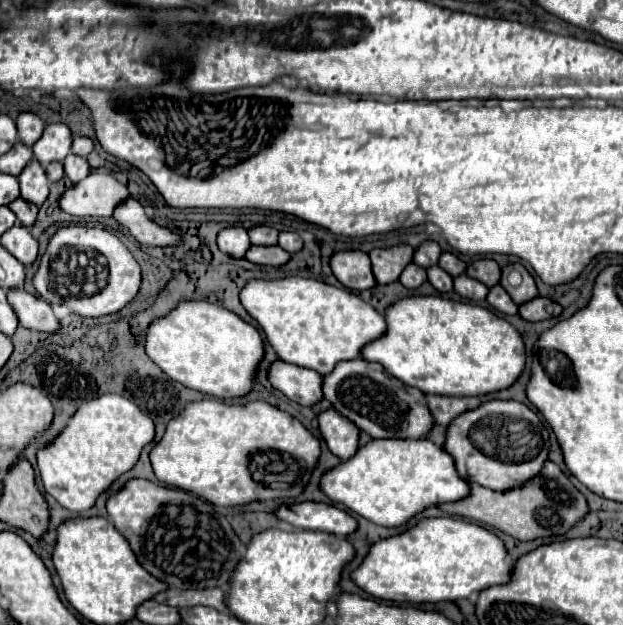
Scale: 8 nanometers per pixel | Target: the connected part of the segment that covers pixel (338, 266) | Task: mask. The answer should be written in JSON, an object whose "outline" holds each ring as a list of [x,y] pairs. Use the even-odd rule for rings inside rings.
{"outline":[[[343,251],[331,257],[333,275],[347,287],[347,289],[371,289],[377,285],[371,273],[371,261],[361,251]]]}

